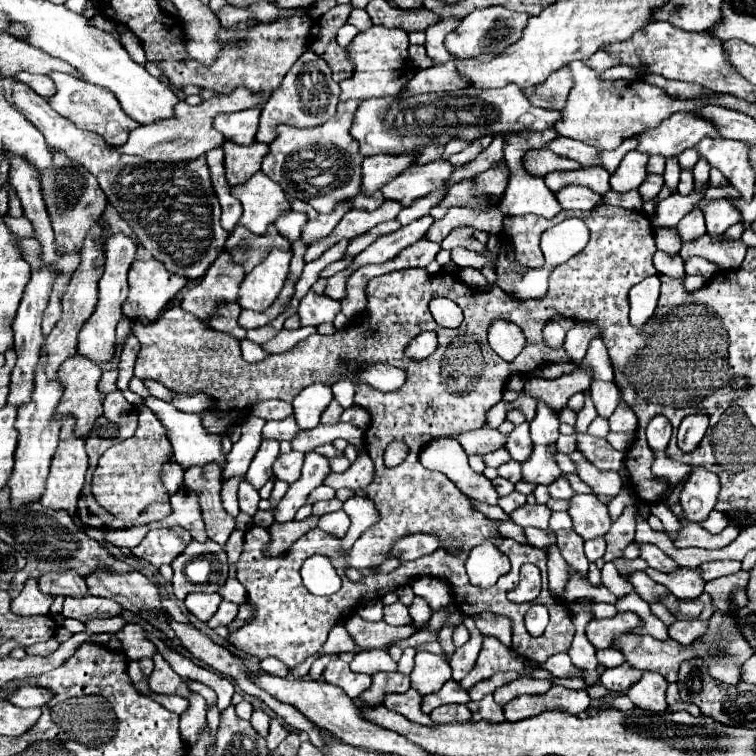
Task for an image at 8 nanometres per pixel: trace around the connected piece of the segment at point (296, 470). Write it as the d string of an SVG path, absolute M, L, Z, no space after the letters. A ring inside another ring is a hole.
M287 452L287 454L279 454L279 458L273 464L273 474L279 480L285 480L287 484L295 482L301 476L301 468L303 468L303 458L305 454L301 452Z

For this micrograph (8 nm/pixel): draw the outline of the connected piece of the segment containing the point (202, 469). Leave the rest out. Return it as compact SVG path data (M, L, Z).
M217 464L189 468L185 470L185 486L199 494L207 536L219 546L225 546L229 534L235 530L235 518L221 502L221 468Z

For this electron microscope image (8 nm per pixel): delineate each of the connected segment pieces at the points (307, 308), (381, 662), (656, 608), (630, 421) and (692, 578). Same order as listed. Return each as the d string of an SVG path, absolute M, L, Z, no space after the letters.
M309 292L301 304L299 304L299 318L301 318L301 326L319 326L323 322L333 322L333 318L339 314L341 306L337 300L327 298L323 294L315 294Z
M363 650L351 660L351 670L371 676L375 672L393 672L397 670L397 664L391 660L387 650Z
M655 602L653 606L651 606L651 612L663 622L663 624L667 624L667 626L671 626L673 622L675 622L675 616L665 608L665 604L661 604L661 602Z
M621 394L621 406L617 406L617 410L609 416L608 423L610 431L615 433L625 433L636 430L638 425L637 416L635 416L633 410L629 410L629 406L625 404L623 394Z
M648 567L645 572L659 584L665 584L671 594L675 594L681 600L693 600L703 592L705 580L701 576L701 568L677 568L669 574L665 572L657 572L655 568Z

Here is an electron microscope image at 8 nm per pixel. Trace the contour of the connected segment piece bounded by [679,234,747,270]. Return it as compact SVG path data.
M707 234L695 242L687 242L681 246L679 256L691 258L691 256L701 256L707 258L709 262L715 262L721 270L737 270L745 258L745 244L741 240L737 242L719 242L717 238L709 238Z

